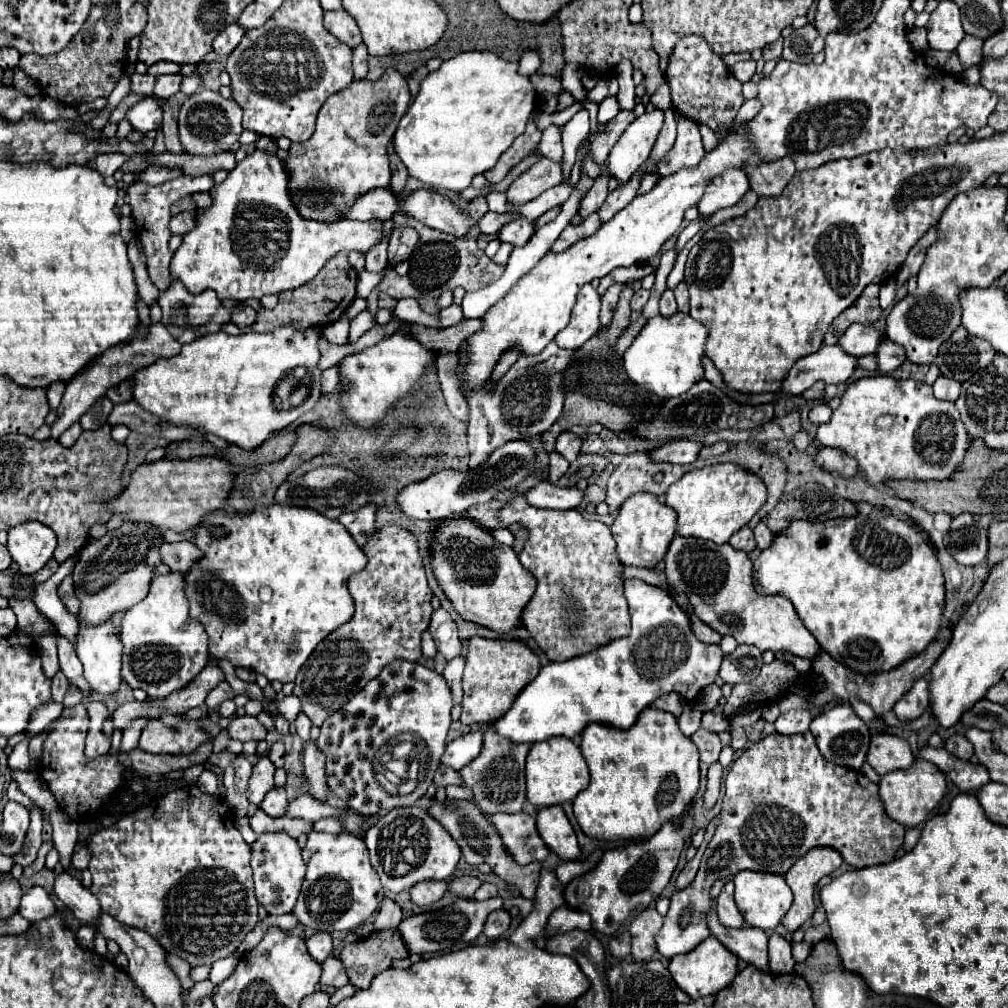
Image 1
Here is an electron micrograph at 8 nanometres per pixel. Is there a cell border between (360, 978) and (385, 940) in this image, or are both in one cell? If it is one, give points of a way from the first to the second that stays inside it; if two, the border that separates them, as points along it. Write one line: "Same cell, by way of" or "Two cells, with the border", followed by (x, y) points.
Same cell, by way of (373, 961)

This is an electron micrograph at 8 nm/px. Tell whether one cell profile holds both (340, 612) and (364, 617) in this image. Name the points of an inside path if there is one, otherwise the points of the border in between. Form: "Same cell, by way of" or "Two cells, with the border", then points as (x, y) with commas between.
Two cells, with the border (318, 645), (330, 633), (333, 633), (344, 623), (352, 620), (355, 613), (355, 603), (348, 591), (348, 579), (354, 575)

